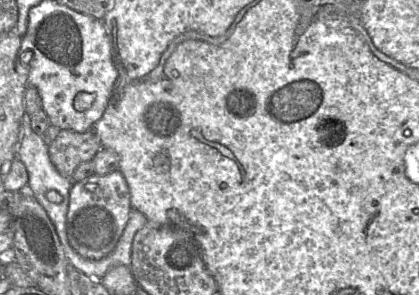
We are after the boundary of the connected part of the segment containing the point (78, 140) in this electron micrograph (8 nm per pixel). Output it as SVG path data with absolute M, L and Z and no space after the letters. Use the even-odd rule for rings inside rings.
M60 129L56 138L48 143L50 160L57 171L66 178L71 178L79 164L91 161L102 148L102 144L93 132L77 132Z

